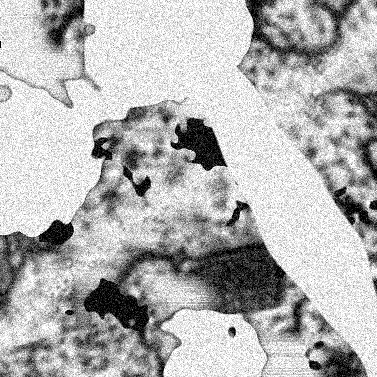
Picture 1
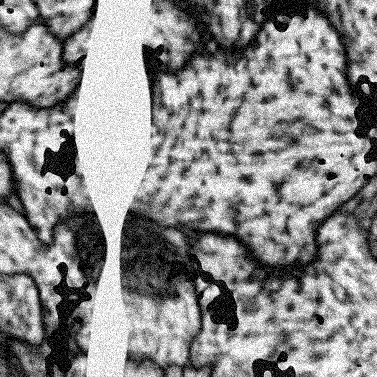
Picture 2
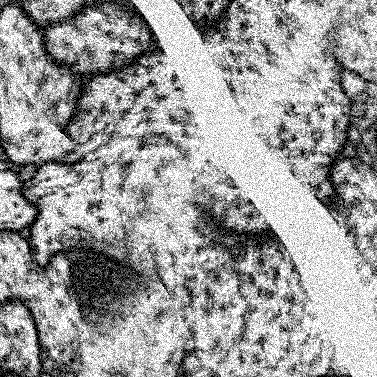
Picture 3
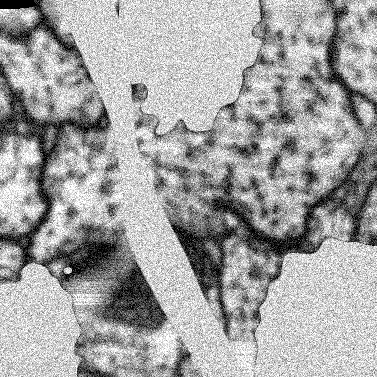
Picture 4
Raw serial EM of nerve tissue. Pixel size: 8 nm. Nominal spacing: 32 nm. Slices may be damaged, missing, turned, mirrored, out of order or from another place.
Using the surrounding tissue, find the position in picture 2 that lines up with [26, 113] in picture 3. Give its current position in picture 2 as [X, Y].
[16, 59]

